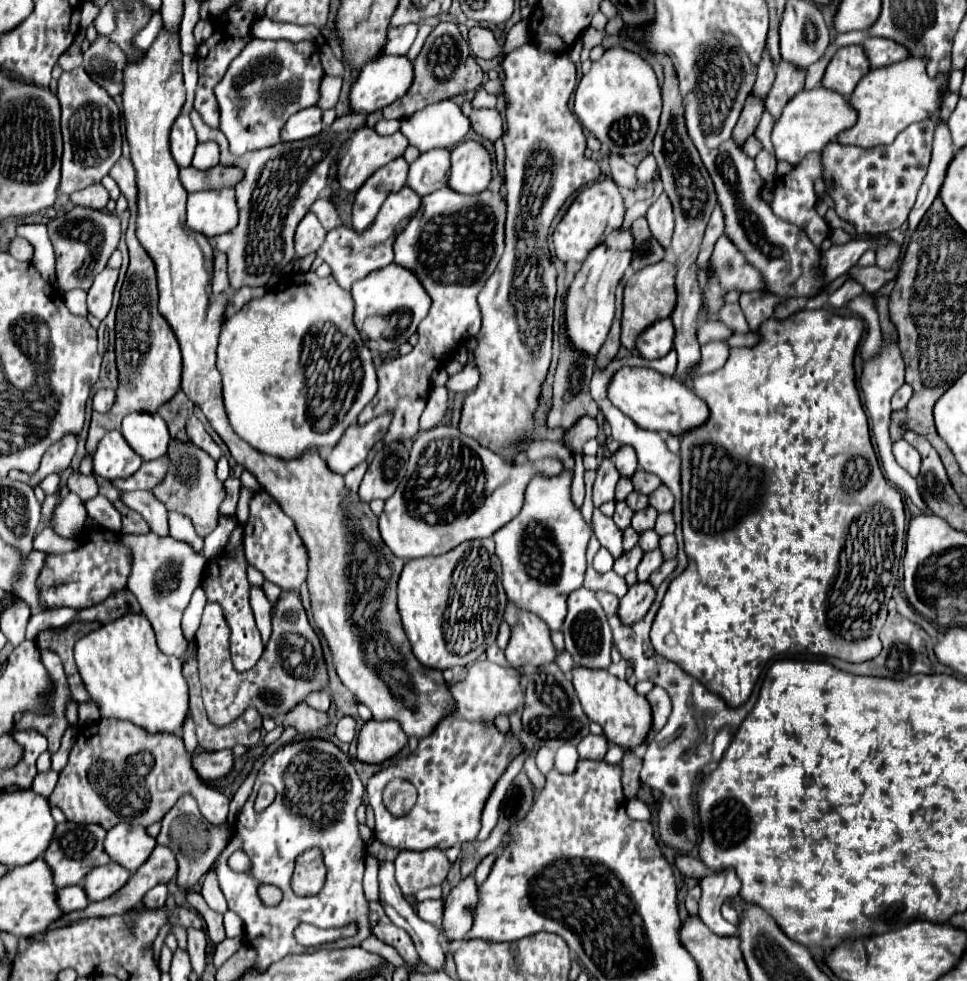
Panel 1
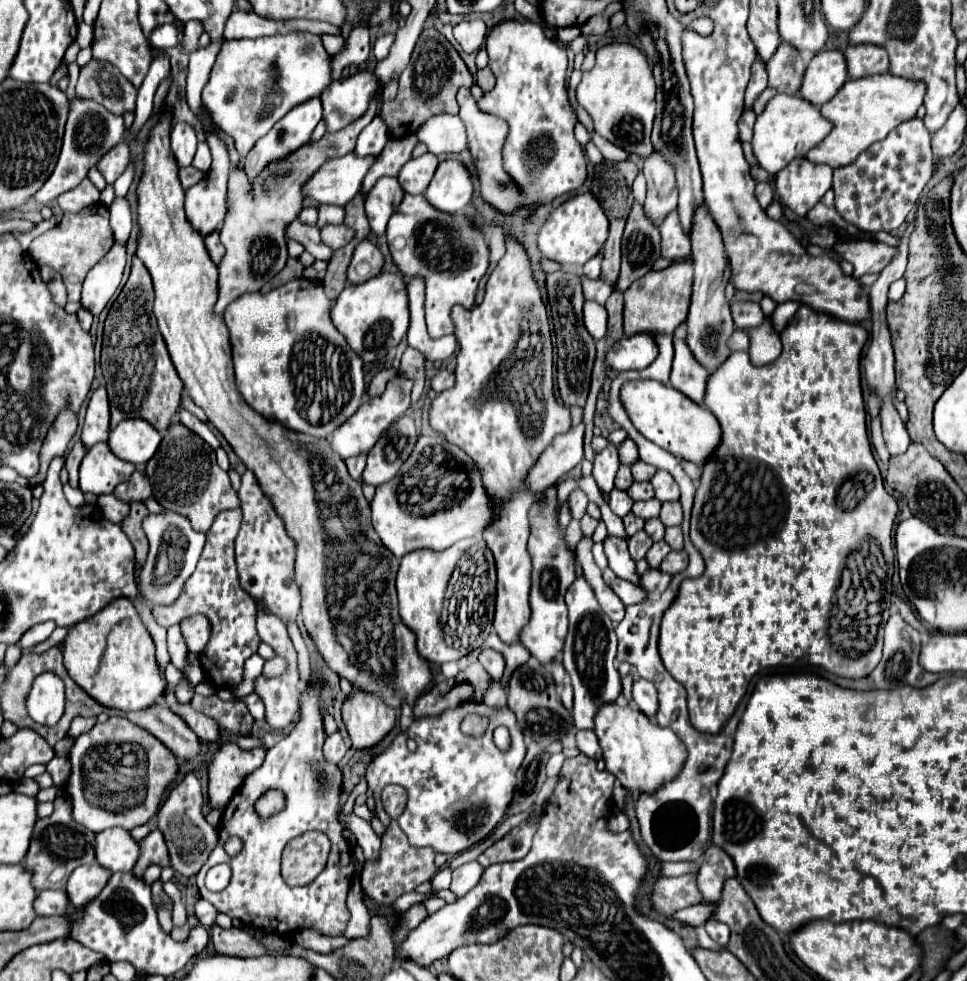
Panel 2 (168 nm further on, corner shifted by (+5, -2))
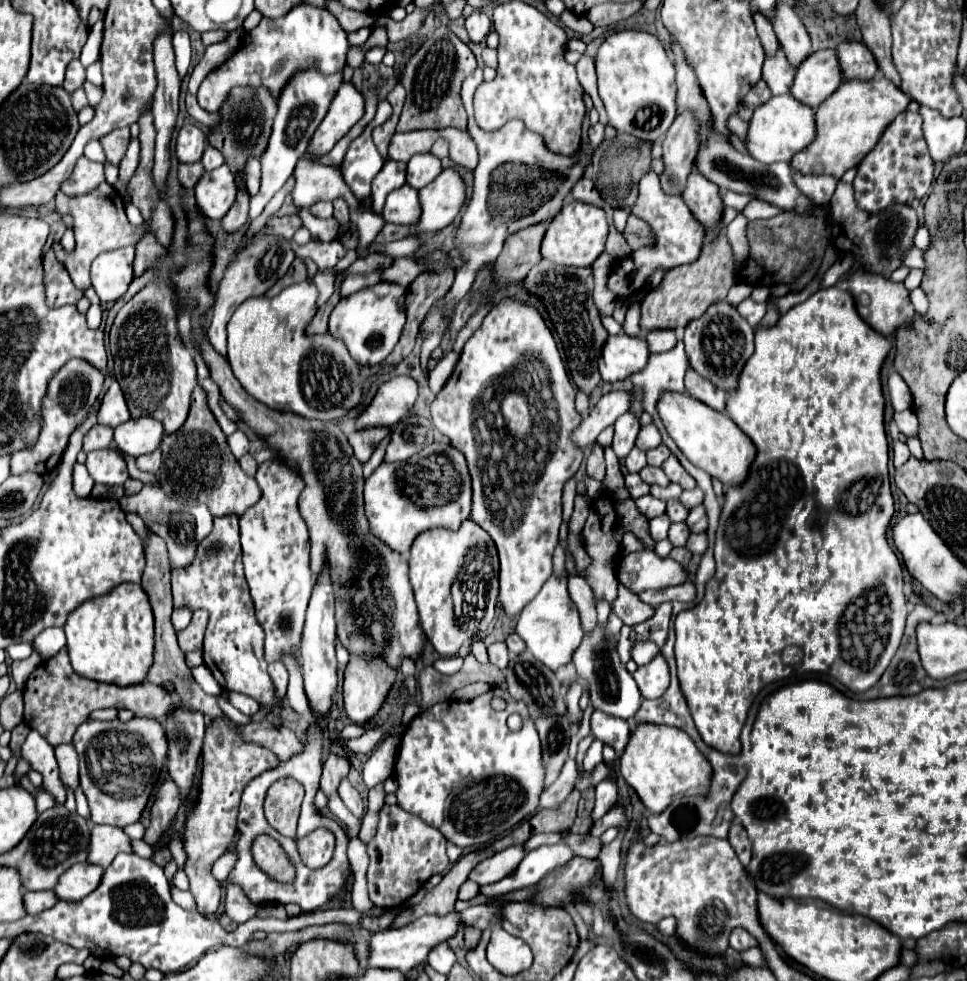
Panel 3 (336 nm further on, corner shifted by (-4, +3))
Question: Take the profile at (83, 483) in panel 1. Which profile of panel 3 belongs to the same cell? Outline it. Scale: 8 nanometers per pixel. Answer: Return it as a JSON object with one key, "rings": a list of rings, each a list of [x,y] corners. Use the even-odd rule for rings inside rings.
{"rings":[[[96,424],[86,436],[84,436],[84,452],[92,452],[96,448],[108,448],[112,442],[112,428]]]}

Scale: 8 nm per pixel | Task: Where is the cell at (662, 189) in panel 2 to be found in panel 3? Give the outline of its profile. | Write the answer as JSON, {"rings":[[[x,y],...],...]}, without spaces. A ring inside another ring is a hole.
{"rings":[[[686,114],[676,118],[664,136],[662,148],[666,162],[666,172],[660,176],[662,190],[680,196],[698,154],[698,126],[694,126],[694,118],[686,118]]]}

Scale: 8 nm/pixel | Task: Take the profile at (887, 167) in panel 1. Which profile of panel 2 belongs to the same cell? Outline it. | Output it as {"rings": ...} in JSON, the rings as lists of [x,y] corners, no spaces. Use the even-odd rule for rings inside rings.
{"rings":[[[909,119],[893,129],[883,141],[873,143],[869,151],[863,151],[849,167],[837,167],[837,171],[833,171],[835,209],[859,231],[889,233],[903,225],[923,187],[929,183],[931,173],[931,133],[923,125],[923,119]]]}

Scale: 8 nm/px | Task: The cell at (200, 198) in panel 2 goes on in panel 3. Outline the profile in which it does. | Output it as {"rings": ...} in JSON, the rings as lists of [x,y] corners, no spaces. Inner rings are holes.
{"rings":[[[222,164],[212,172],[204,172],[194,186],[194,194],[196,204],[204,212],[204,216],[222,220],[236,198],[236,182],[230,168]]]}

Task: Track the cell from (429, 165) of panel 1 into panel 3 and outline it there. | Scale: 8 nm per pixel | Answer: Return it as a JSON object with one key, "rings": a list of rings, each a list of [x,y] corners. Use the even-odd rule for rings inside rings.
{"rings":[[[416,154],[408,162],[406,184],[410,184],[412,188],[420,190],[420,188],[428,186],[440,172],[442,172],[440,160],[434,154]]]}

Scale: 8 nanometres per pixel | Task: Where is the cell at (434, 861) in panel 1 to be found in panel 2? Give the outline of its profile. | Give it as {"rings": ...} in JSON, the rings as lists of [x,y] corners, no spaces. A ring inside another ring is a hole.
{"rings":[[[393,821],[389,825],[389,829],[385,831],[383,839],[381,839],[381,855],[373,865],[365,865],[363,873],[361,873],[361,885],[367,893],[367,897],[371,897],[371,901],[375,905],[389,905],[393,901],[397,901],[401,895],[413,891],[415,887],[419,887],[425,881],[431,881],[437,873],[437,867],[433,863],[435,851],[431,847],[411,847],[405,833],[397,827],[397,823]]]}

